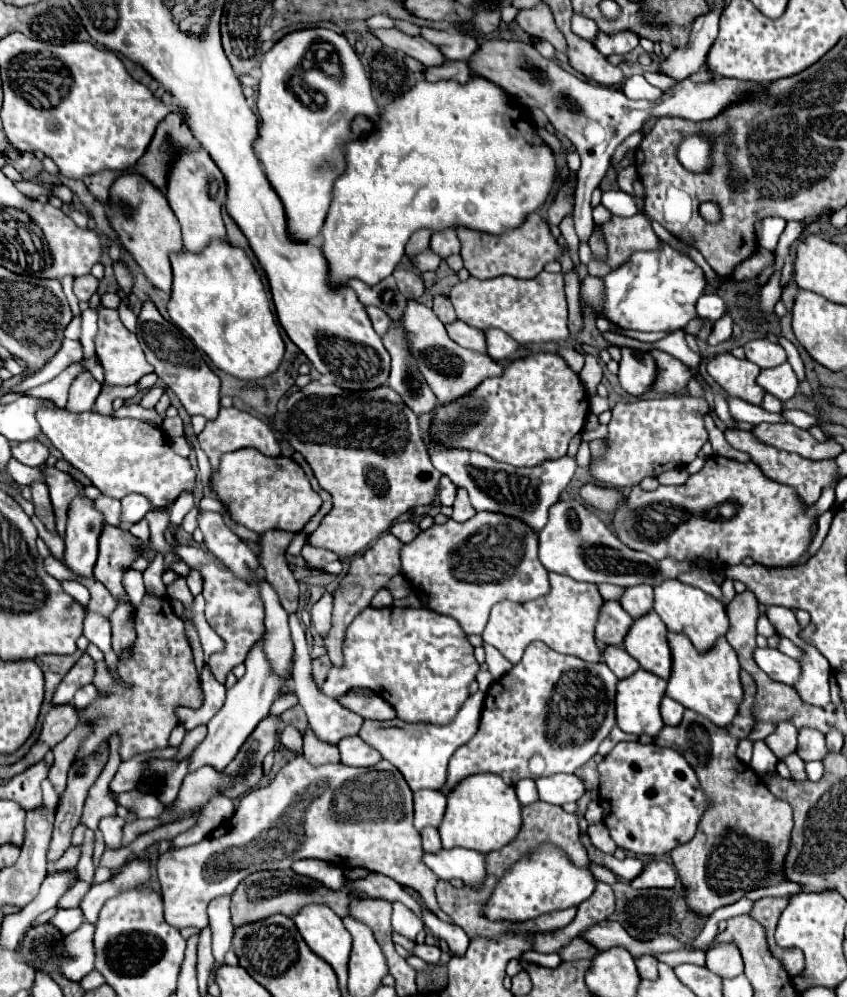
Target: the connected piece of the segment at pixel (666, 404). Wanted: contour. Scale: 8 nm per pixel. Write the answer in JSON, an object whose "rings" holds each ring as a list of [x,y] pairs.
{"rings":[[[670,395],[662,399],[640,399],[636,403],[624,403],[624,401],[616,403],[612,407],[612,421],[608,423],[608,437],[606,437],[610,441],[610,449],[604,459],[590,465],[594,481],[624,489],[630,485],[638,485],[644,477],[658,477],[664,471],[688,465],[690,461],[696,459],[698,451],[708,439],[702,419],[704,413],[708,413],[708,403],[702,399],[694,399],[690,395]]]}

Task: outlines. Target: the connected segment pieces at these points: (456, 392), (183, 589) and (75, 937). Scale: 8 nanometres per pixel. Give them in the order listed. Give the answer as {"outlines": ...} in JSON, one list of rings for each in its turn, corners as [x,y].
{"outlines":[[[[406,301],[406,311],[402,313],[402,319],[398,319],[398,325],[404,329],[408,347],[418,363],[418,369],[422,371],[426,383],[442,405],[452,403],[454,399],[462,399],[462,395],[474,391],[474,387],[478,387],[482,379],[502,375],[502,367],[494,359],[470,349],[462,349],[458,343],[454,343],[434,311],[418,301]]],[[[181,577],[172,585],[167,585],[166,588],[169,597],[182,601],[185,606],[189,606],[193,602],[194,597],[191,594],[184,577]]],[[[84,923],[66,935],[64,949],[66,955],[60,959],[60,971],[72,981],[80,981],[94,969],[94,923]]]]}

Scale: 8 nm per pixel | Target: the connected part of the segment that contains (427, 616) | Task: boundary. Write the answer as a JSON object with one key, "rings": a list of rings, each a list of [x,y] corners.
{"rings":[[[366,607],[348,627],[344,639],[344,667],[332,669],[326,683],[322,685],[322,693],[326,697],[336,699],[344,695],[350,687],[370,687],[376,695],[382,695],[386,703],[390,703],[396,711],[398,719],[406,723],[434,723],[446,725],[458,715],[462,703],[470,697],[470,683],[476,679],[480,665],[474,657],[474,647],[468,641],[462,627],[458,627],[456,619],[448,615],[438,615],[428,609],[412,609],[412,607],[384,607],[374,609]]]}

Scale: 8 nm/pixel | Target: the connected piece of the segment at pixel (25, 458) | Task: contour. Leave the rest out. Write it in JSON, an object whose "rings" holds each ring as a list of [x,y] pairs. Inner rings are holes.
{"rings":[[[27,441],[12,448],[12,457],[25,465],[34,467],[46,462],[49,451],[44,444],[38,441]]]}

